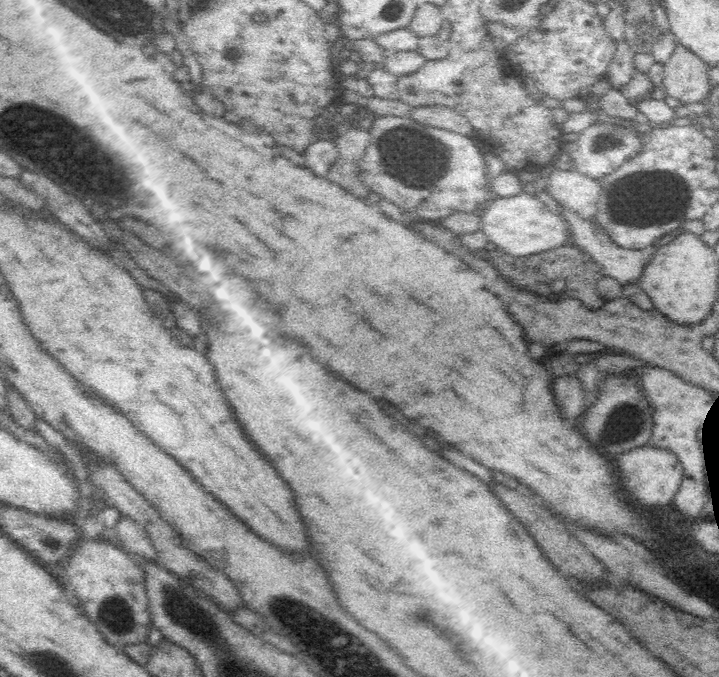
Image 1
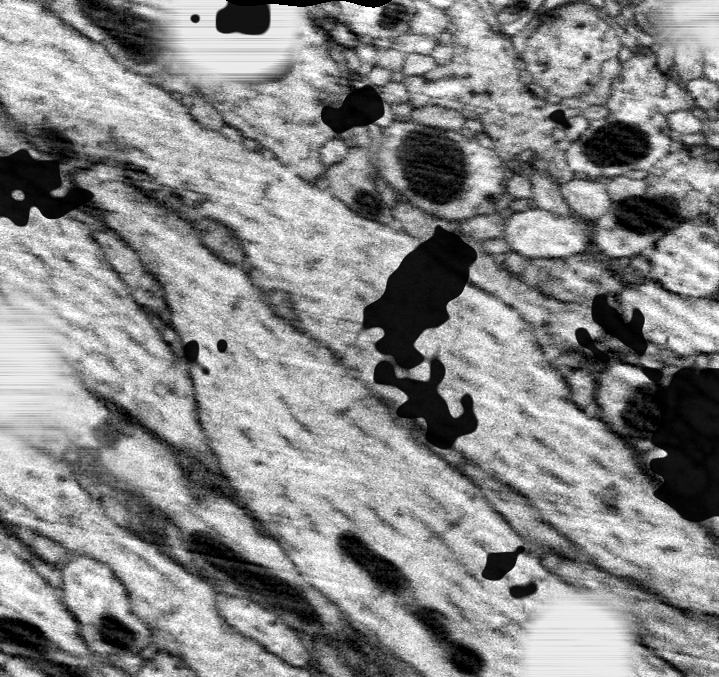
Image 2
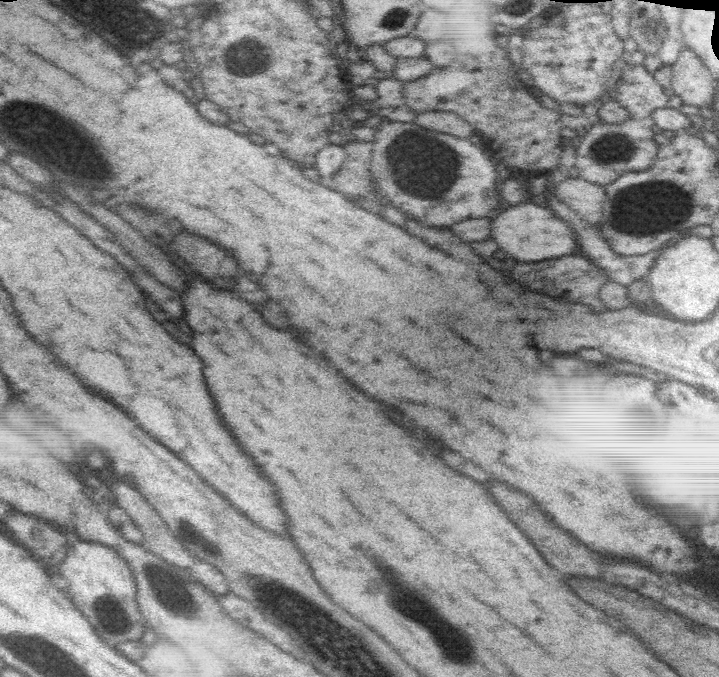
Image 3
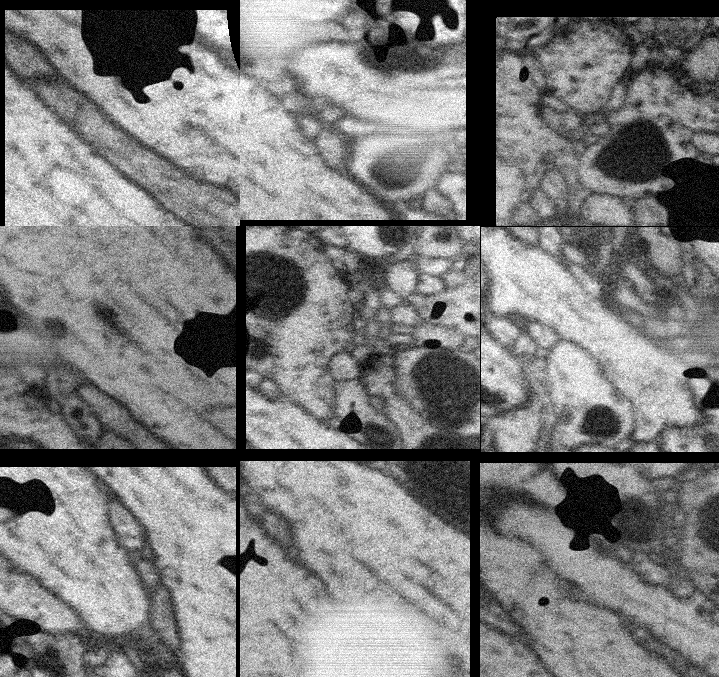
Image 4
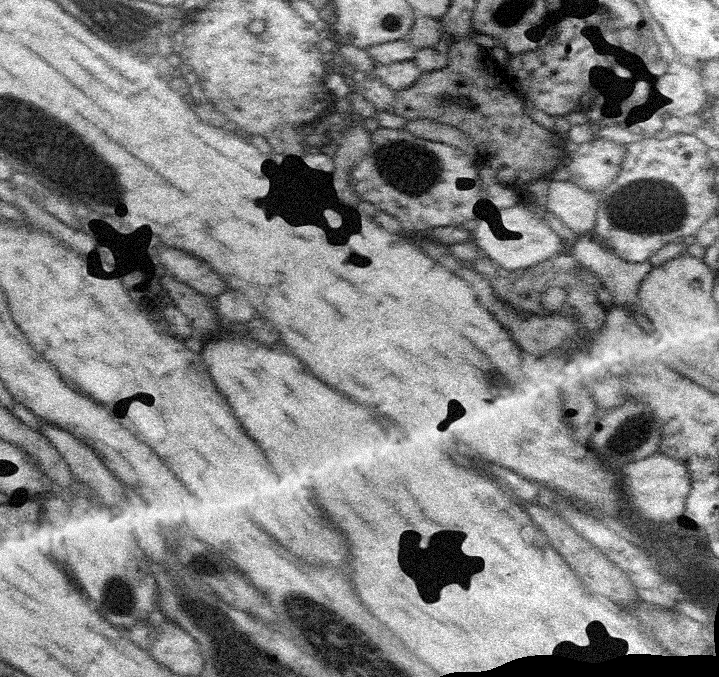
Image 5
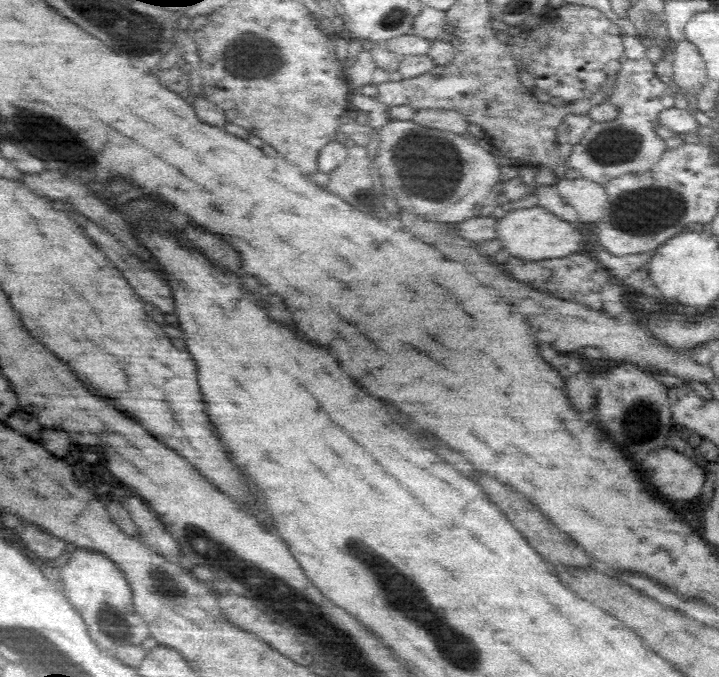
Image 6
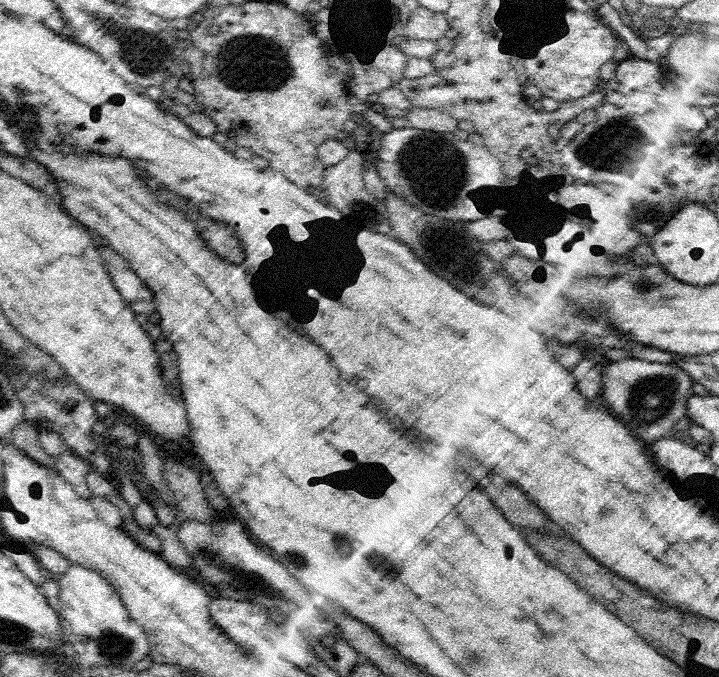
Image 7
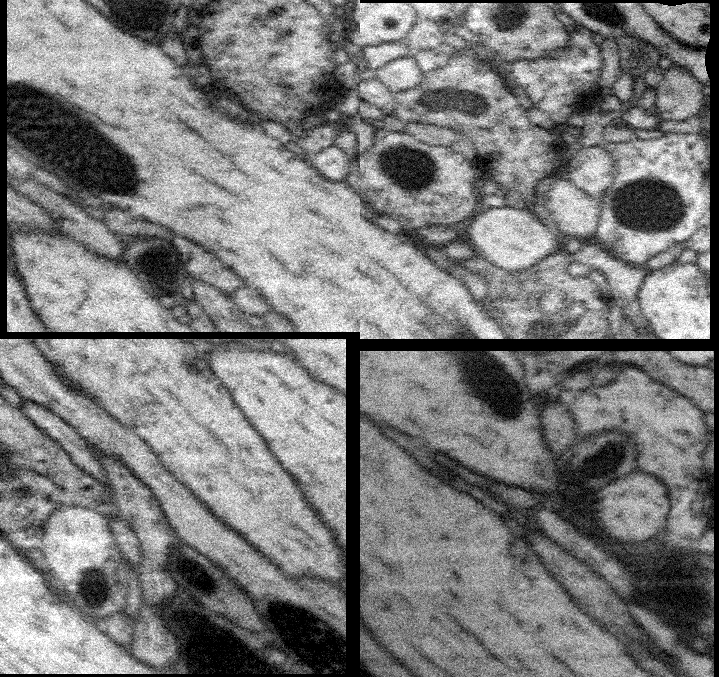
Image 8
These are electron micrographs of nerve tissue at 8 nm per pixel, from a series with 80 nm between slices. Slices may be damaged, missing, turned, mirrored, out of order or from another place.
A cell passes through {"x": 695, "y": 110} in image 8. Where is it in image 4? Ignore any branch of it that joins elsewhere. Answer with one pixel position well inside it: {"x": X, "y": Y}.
{"x": 705, "y": 63}

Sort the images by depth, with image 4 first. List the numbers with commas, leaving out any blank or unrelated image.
4, 7, 2, 6, 3, 1, 5, 8

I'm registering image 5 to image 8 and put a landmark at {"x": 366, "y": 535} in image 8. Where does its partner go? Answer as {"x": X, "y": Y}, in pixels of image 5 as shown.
{"x": 381, "y": 520}

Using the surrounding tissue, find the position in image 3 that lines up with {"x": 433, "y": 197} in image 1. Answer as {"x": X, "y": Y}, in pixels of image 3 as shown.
{"x": 439, "y": 205}

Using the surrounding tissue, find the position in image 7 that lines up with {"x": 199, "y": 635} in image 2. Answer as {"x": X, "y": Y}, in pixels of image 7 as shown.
{"x": 195, "y": 640}

